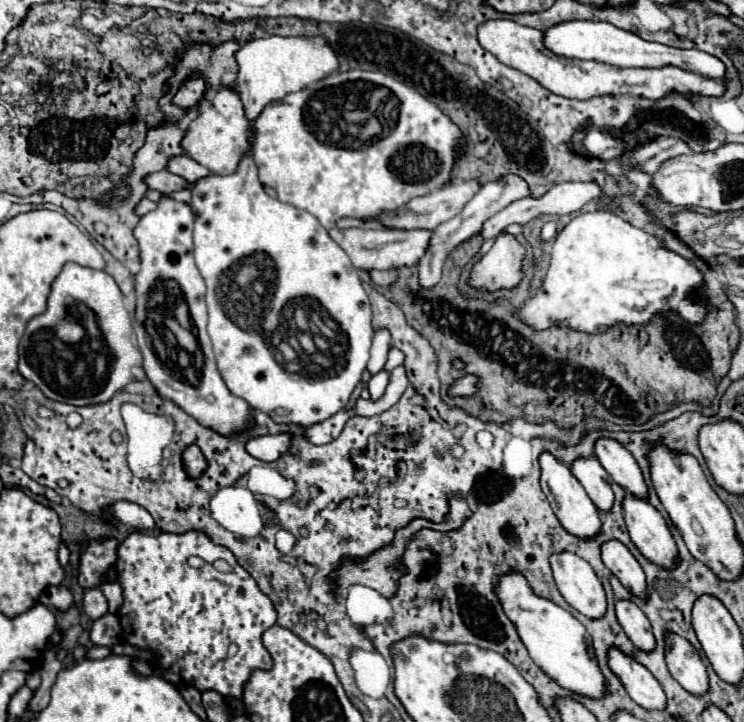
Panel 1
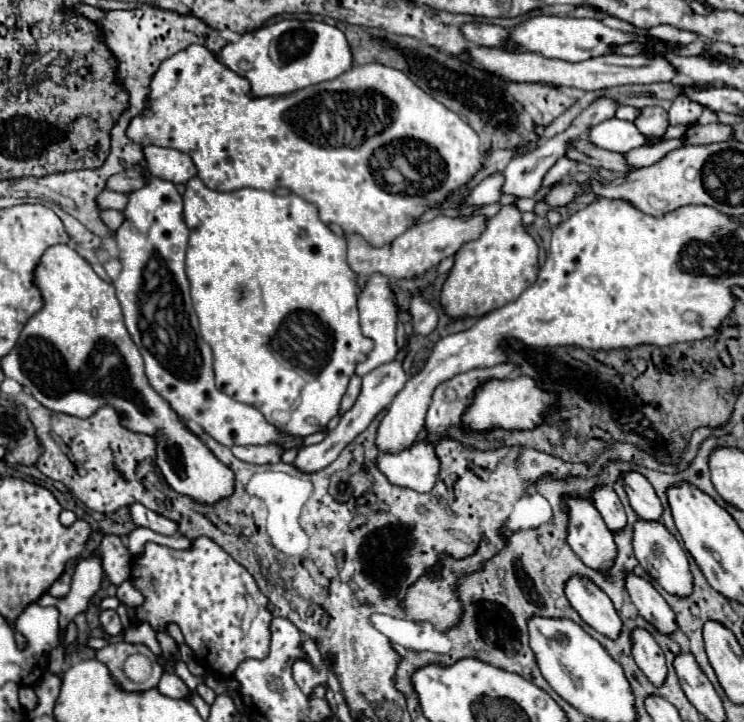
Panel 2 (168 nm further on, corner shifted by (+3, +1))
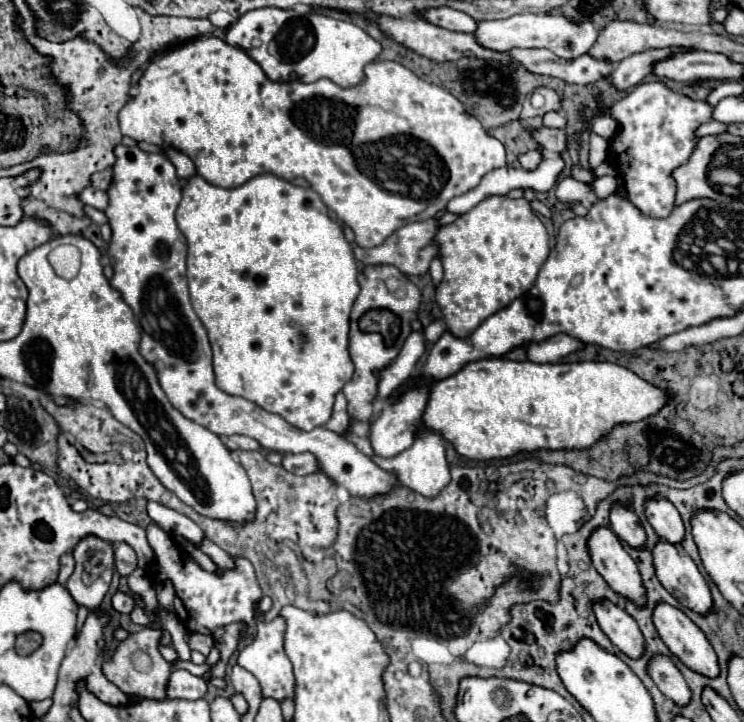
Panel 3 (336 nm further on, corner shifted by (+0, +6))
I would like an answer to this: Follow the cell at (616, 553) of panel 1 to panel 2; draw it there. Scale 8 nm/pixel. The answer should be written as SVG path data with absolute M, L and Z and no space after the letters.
M625 573L625 591L635 603L639 615L661 633L673 633L677 629L675 613L647 579L637 577L635 573Z

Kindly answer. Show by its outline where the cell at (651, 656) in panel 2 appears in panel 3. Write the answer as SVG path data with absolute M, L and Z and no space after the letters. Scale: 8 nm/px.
M652 658L650 660L650 676L656 682L656 686L660 688L660 692L670 698L676 706L686 706L690 704L692 692L684 680L684 676L680 674L680 670L670 662L670 658Z

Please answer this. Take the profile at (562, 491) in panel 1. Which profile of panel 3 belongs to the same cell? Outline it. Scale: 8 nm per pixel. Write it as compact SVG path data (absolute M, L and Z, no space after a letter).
M602 526L602 530L594 530L588 546L594 568L606 578L608 586L636 606L646 606L646 588L642 584L638 566L626 554L616 534Z

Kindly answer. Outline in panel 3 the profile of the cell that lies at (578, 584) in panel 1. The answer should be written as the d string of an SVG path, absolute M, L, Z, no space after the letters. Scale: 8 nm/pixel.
M596 602L594 614L604 634L620 652L634 660L644 656L644 636L632 616L628 616L622 608L614 606L612 602Z

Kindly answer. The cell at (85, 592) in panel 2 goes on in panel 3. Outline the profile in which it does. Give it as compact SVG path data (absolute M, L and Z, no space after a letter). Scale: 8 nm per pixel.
M98 536L82 538L72 550L76 568L66 582L76 604L94 610L100 606L114 572L114 548Z

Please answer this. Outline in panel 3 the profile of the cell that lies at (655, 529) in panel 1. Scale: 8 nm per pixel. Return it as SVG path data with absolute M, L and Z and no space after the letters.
M662 540L654 548L654 566L662 586L686 608L708 616L712 612L712 594L700 570L690 556L678 554L674 544Z

